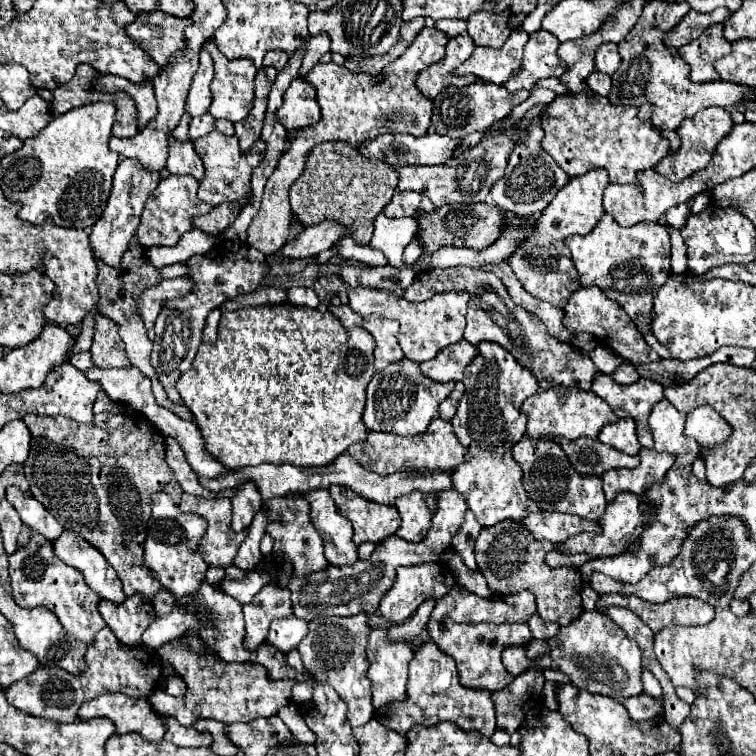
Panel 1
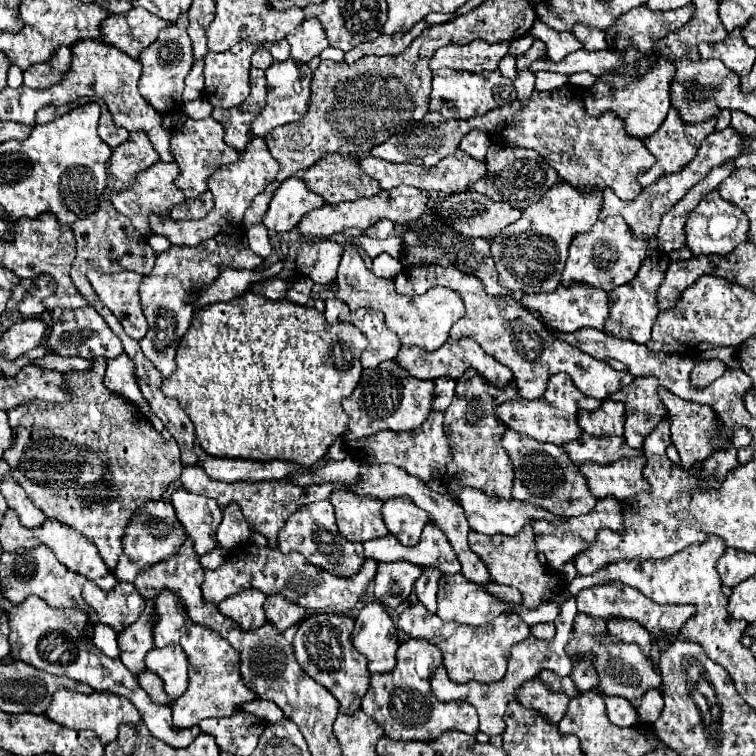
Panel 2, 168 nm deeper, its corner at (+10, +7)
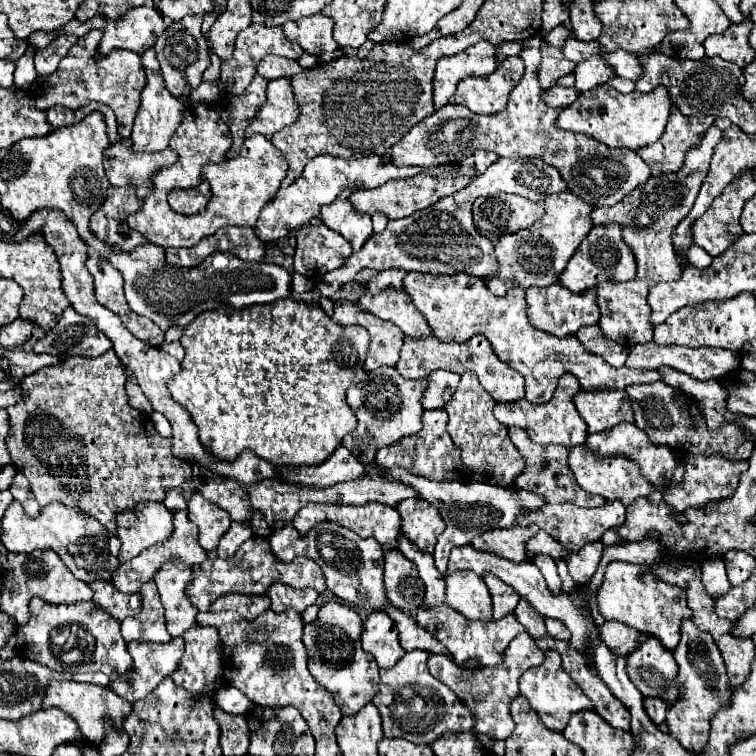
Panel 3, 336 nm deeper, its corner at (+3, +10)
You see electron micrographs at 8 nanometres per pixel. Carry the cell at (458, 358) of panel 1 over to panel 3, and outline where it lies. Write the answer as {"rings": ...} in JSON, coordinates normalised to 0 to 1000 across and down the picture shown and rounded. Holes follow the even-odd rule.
{"rings":[[[631,442],[618,452],[583,452],[575,444],[562,447],[562,450],[549,450],[549,447],[536,447],[533,460],[530,460],[530,474],[525,479],[525,489],[536,500],[565,500],[573,489],[594,489],[602,495],[612,492],[628,492],[636,511],[652,524],[657,532],[681,532],[694,524],[694,503],[689,495],[684,495],[676,484],[663,479],[657,468],[652,466],[649,455],[642,450],[642,444]]]}

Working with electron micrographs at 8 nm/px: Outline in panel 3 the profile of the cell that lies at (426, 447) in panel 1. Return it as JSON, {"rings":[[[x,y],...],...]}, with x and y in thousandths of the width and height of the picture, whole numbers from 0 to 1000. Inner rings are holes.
{"rings":[[[562,542],[560,545],[560,566],[552,574],[536,577],[517,590],[501,593],[496,601],[496,611],[501,611],[501,616],[507,616],[507,619],[533,616],[541,624],[560,630],[560,632],[567,632],[567,635],[599,636],[603,632],[614,631],[620,623],[611,612],[610,597],[599,587],[589,563],[591,563],[591,545],[589,542]]]}

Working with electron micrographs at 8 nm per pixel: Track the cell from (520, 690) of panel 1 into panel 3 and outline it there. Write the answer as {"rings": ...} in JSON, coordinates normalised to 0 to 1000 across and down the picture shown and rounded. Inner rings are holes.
{"rings":[[[692,836],[689,841],[684,841],[684,847],[679,847],[679,852],[673,852],[673,857],[668,860],[668,878],[663,884],[636,884],[636,886],[615,886],[615,884],[604,884],[604,878],[599,878],[599,873],[594,873],[594,868],[586,865],[575,865],[567,870],[567,889],[583,899],[586,905],[591,905],[610,929],[615,929],[623,942],[631,947],[631,958],[628,958],[628,968],[644,971],[652,979],[668,979],[671,974],[676,974],[681,958],[676,950],[676,929],[687,921],[687,910],[684,910],[684,899],[689,897],[689,892],[702,884],[702,881],[713,881],[721,873],[721,862],[716,862],[708,854],[708,847]]]}

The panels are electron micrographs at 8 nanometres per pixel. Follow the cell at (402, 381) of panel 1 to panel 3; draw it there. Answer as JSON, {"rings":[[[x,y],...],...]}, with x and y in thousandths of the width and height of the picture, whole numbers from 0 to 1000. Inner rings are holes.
{"rings":[[[504,484],[485,495],[480,505],[459,516],[459,532],[470,545],[475,561],[472,566],[454,579],[454,590],[472,606],[478,614],[493,611],[496,595],[525,585],[530,577],[541,577],[557,569],[560,537],[557,526],[565,516],[567,503],[541,503],[533,500],[525,487]]]}

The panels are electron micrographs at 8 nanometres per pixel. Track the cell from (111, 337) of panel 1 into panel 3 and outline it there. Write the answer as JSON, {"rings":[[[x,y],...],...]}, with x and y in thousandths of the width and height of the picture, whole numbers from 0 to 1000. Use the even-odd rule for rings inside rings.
{"rings":[[[94,405],[83,413],[73,434],[67,434],[60,447],[49,450],[44,466],[70,468],[70,471],[134,471],[147,460],[142,444],[128,434],[123,421],[99,413]]]}

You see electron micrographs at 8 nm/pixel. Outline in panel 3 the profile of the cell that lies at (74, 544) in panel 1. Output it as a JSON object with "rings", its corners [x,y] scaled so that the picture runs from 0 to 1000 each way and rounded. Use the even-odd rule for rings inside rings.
{"rings":[[[19,661],[4,683],[1,717],[12,730],[70,728],[81,735],[97,762],[115,770],[147,767],[147,762],[157,751],[157,712],[144,709],[144,704],[139,704],[139,696],[134,696],[131,688],[123,688],[120,683],[112,683],[110,677],[83,667],[65,667],[54,672],[54,680],[49,685],[40,685],[28,667]]]}

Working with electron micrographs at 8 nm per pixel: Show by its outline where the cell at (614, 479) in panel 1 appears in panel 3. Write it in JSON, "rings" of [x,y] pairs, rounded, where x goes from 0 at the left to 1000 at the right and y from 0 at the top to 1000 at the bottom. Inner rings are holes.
{"rings":[[[771,587],[753,595],[753,619],[758,622],[763,640],[774,651],[792,653],[800,661],[821,661],[827,669],[832,669],[845,656],[858,656],[861,651],[866,651],[864,640],[858,640],[858,635],[853,635],[853,630],[848,630],[845,619],[843,619],[843,614],[837,614],[837,608],[813,606],[813,603],[792,606],[792,603],[784,603]]]}

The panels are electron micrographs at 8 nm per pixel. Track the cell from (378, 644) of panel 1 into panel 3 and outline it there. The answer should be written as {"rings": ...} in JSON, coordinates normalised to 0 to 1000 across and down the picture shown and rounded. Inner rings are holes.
{"rings":[[[507,807],[488,812],[485,823],[480,825],[478,852],[483,862],[493,865],[501,884],[520,884],[536,865],[528,852],[528,836],[520,817]]]}

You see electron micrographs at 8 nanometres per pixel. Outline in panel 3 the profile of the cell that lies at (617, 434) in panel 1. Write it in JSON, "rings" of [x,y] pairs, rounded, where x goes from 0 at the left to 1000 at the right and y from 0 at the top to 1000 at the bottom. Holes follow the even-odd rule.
{"rings":[[[769,516],[758,532],[769,553],[776,558],[779,574],[806,569],[821,558],[837,558],[835,529],[827,516],[800,516],[800,519]]]}

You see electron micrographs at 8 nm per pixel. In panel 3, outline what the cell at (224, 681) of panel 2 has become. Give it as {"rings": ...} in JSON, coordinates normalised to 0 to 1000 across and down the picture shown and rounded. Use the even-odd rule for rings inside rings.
{"rings":[[[221,746],[208,757],[205,772],[210,775],[213,796],[218,802],[218,820],[221,833],[226,841],[242,839],[253,820],[258,820],[261,807],[247,796],[245,780],[253,770],[253,751],[250,746]]]}

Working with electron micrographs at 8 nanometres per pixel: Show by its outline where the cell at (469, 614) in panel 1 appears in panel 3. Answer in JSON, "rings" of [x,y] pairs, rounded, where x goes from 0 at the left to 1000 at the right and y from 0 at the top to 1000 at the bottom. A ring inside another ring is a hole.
{"rings":[[[599,757],[589,762],[589,796],[620,820],[652,820],[652,799],[642,770],[628,757]]]}

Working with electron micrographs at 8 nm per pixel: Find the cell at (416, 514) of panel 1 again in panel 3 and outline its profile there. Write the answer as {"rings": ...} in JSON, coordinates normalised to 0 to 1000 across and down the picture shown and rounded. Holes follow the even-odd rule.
{"rings":[[[541,659],[525,667],[530,680],[530,704],[557,725],[557,730],[573,730],[578,709],[589,701],[586,683],[578,672],[554,659]]]}

